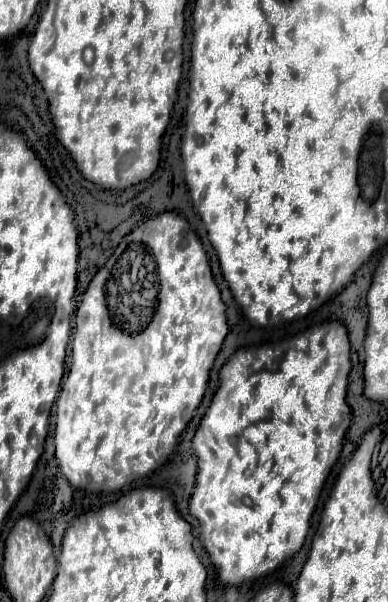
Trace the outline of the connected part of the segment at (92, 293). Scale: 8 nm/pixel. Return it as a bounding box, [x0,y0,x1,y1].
[54,212,228,492]

